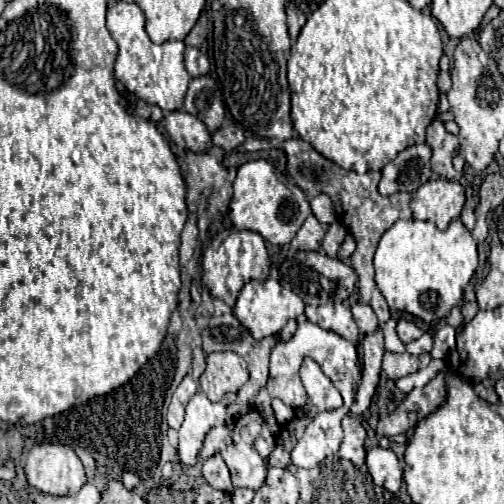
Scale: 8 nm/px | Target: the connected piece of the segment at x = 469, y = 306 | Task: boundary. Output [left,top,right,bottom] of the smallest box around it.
[456,301,479,334]

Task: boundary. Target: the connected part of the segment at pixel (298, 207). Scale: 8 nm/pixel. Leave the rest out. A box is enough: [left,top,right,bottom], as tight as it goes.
[228,160,310,246]

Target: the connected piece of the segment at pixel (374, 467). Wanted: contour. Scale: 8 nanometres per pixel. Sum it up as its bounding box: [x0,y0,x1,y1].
[366,446,402,494]

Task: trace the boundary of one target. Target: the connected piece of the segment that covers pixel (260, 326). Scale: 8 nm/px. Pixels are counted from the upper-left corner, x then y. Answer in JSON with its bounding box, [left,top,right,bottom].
[234,280,304,340]

